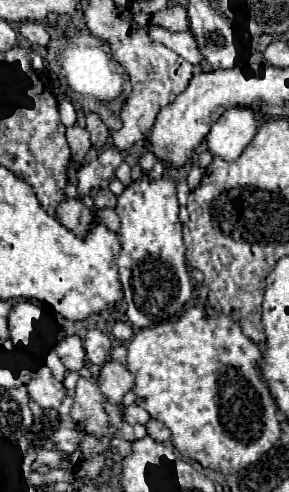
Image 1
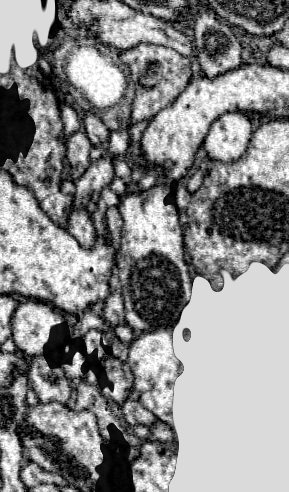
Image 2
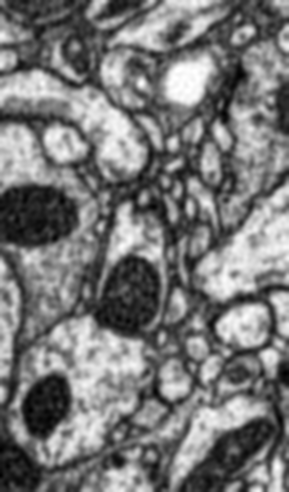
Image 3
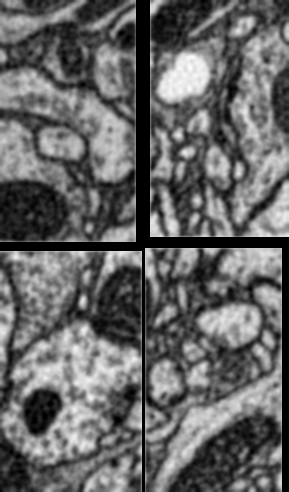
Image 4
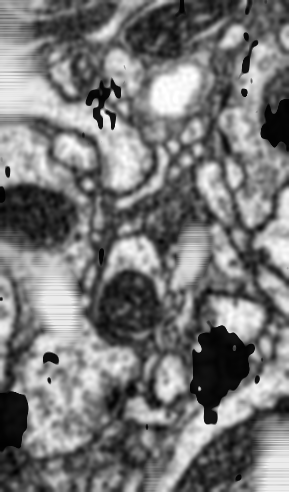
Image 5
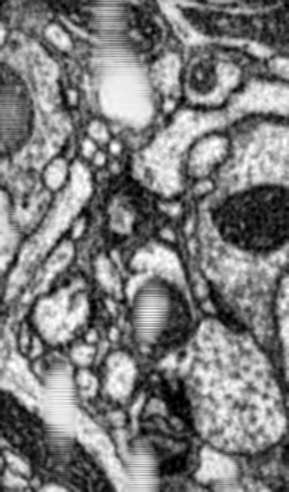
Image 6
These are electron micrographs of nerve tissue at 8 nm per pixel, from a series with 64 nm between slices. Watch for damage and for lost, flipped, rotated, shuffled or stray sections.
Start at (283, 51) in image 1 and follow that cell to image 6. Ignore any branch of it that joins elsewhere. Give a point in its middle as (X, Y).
(283, 67)

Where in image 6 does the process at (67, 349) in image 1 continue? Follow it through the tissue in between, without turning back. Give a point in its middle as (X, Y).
(87, 383)

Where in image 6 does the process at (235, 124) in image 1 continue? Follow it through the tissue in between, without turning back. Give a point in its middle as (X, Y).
(211, 151)

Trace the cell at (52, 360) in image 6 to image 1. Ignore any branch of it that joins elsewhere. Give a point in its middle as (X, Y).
(49, 394)

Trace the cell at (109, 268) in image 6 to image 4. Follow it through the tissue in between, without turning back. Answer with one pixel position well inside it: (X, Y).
(188, 255)

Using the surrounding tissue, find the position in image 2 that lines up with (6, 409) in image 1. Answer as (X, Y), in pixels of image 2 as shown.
(6, 409)

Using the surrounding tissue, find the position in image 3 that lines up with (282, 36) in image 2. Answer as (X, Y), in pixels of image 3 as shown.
(6, 36)

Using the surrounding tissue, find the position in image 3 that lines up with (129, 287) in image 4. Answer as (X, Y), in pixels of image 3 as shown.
(132, 283)

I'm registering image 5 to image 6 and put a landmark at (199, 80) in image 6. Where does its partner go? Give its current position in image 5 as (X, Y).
(89, 80)

